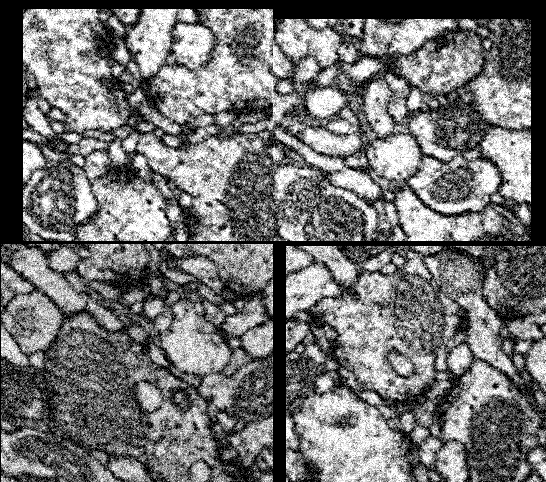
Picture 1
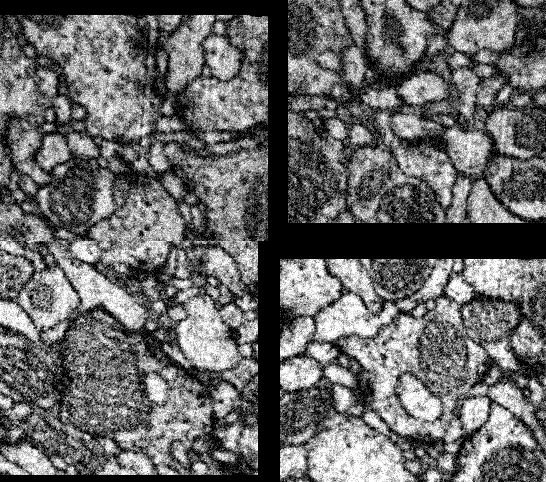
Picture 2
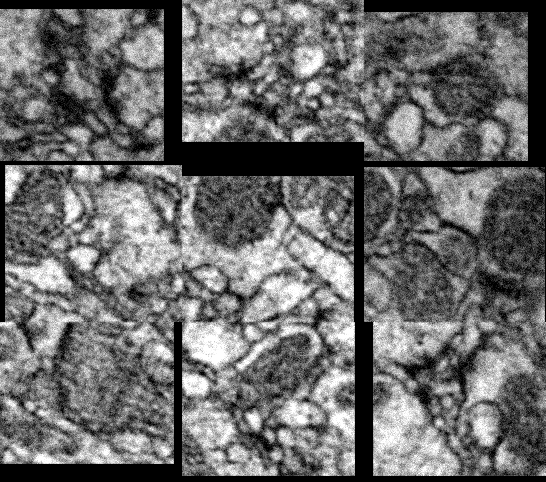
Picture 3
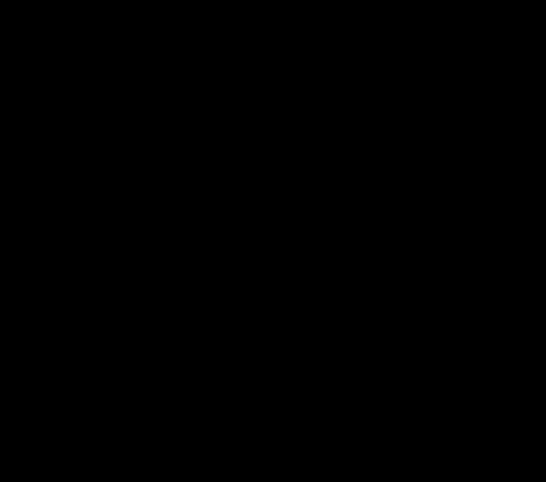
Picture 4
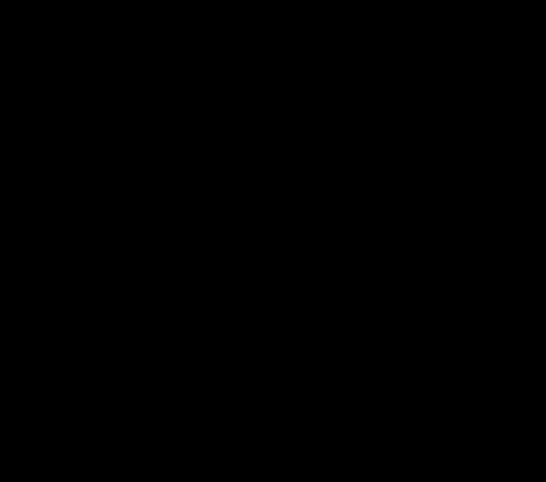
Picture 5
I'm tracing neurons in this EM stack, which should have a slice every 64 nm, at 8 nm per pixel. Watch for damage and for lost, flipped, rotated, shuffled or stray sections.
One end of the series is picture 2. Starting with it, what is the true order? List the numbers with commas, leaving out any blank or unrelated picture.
2, 1, 3

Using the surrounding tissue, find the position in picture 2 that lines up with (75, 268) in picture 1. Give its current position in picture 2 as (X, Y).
(97, 254)

